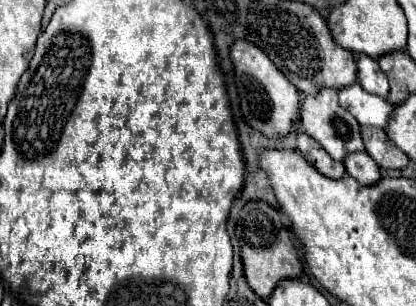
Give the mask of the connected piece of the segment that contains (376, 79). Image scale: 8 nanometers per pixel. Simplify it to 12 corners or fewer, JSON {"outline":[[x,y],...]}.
{"outline":[[357,55],[357,83],[387,97],[389,83],[369,55]]}

